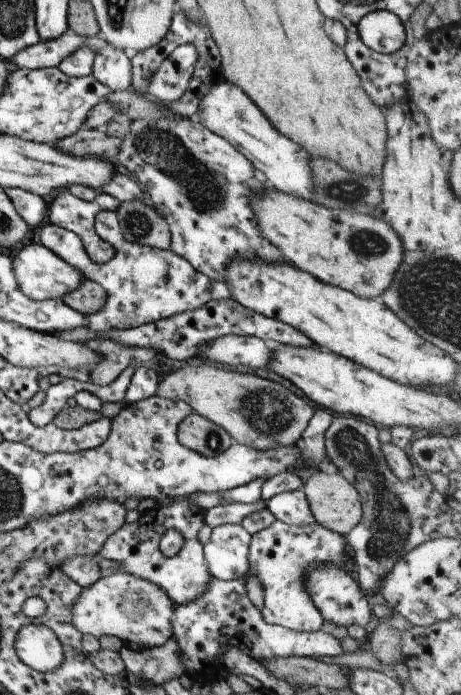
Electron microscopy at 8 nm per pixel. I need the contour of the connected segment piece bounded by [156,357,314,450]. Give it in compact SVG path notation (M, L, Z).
M201 357L194 366L190 364L166 376L161 374L156 395L186 402L193 412L224 428L234 443L254 450L276 450L276 446L296 445L314 414L312 404L298 398L282 384L256 374L230 372Z

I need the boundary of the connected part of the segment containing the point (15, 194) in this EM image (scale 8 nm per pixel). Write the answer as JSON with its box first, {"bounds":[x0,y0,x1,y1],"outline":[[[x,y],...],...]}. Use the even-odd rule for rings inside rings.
{"bounds":[5,188,48,230],"outline":[[[6,188],[5,192],[8,194],[8,198],[12,200],[20,217],[32,230],[36,226],[41,226],[45,215],[48,216],[48,208],[42,197],[20,188]]]}

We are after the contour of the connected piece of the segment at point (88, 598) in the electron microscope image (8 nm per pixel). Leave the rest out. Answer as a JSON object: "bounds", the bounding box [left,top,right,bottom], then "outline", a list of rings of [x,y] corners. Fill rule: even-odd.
{"bounds":[72,570,174,649],"outline":[[[123,570],[116,571],[109,576],[101,576],[98,582],[94,582],[88,588],[82,588],[80,598],[72,602],[72,624],[80,634],[91,634],[99,639],[101,636],[109,635],[118,637],[124,644],[139,649],[152,649],[166,644],[172,637],[172,616],[174,616],[174,602],[168,594],[158,588],[156,584],[144,579],[135,578]]]}

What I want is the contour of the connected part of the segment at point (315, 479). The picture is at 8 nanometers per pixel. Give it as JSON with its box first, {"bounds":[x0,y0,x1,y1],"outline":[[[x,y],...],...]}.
{"bounds":[302,471,362,535],"outline":[[[316,471],[305,480],[302,490],[309,503],[315,523],[343,535],[353,530],[362,520],[362,504],[356,488],[337,471]]]}

